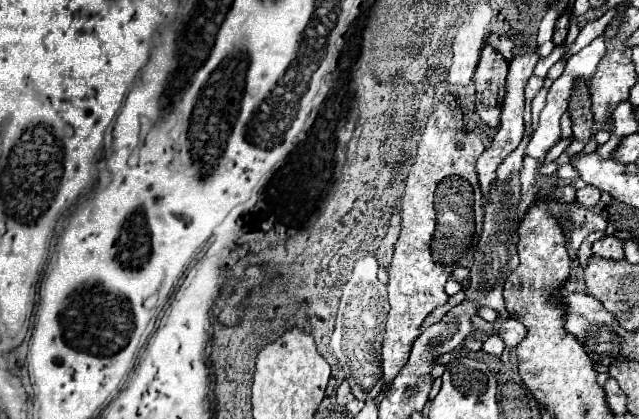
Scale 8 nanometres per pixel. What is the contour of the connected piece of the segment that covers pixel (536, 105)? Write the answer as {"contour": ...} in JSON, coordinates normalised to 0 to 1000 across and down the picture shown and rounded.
{"contour":[[[850,205],[847,210],[847,220],[831,239],[831,267],[834,267],[834,301],[840,296],[840,286],[844,286],[844,267],[850,263],[850,253],[853,253],[853,229],[856,229],[856,210]]]}

